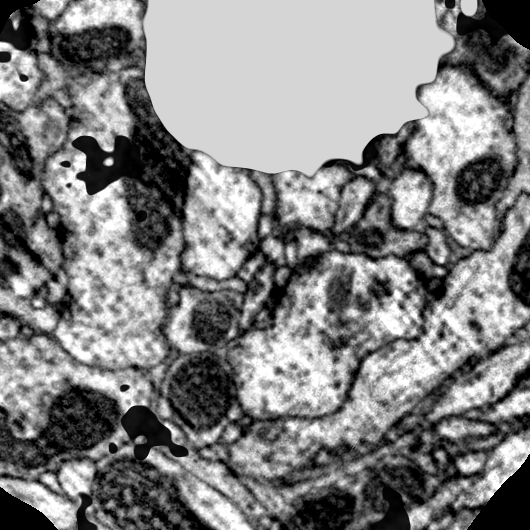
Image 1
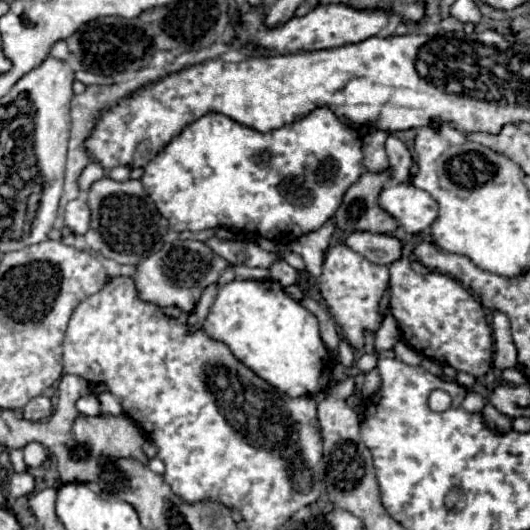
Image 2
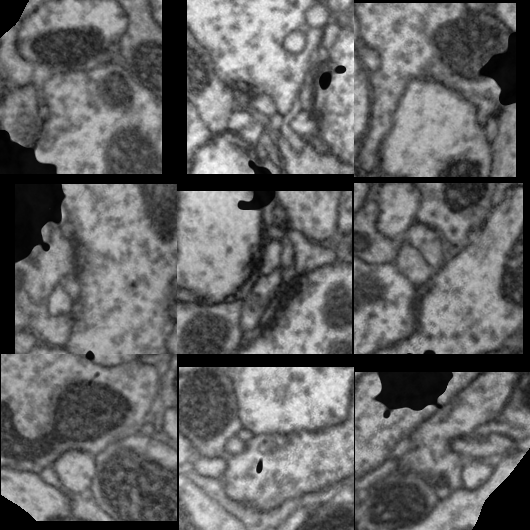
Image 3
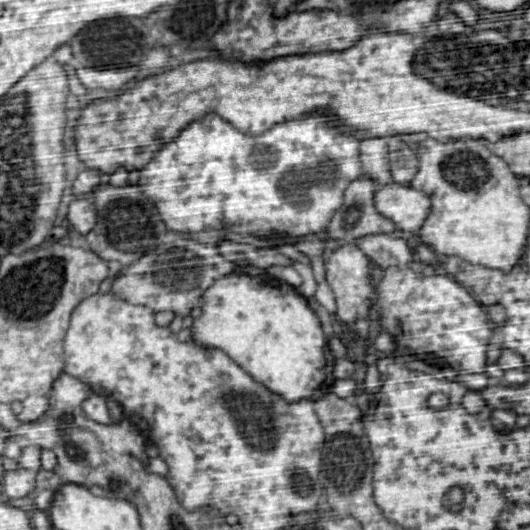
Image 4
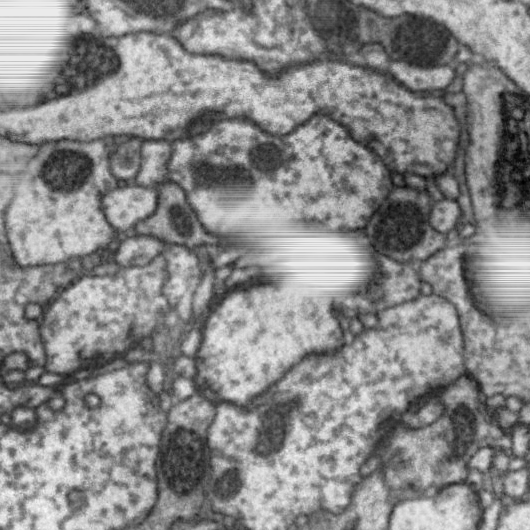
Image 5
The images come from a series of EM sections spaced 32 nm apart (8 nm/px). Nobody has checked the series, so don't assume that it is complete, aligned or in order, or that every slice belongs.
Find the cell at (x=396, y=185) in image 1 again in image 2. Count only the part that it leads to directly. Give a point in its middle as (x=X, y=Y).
(x=413, y=208)

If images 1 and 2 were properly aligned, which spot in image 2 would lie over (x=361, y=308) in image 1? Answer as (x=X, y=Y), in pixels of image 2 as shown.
(x=299, y=166)

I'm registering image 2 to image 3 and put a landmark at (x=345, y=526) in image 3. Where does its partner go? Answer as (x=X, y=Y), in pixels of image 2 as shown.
(x=136, y=39)

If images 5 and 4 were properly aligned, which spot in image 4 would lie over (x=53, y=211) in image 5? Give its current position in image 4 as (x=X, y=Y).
(x=476, y=211)

